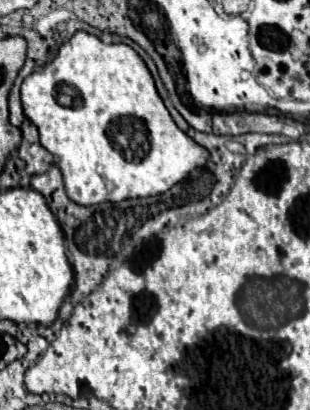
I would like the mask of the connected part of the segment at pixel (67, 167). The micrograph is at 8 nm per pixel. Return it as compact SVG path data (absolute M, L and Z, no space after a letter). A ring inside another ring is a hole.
M78 31L72 35L72 39L68 43L64 43L56 55L54 61L50 61L46 67L42 67L42 71L32 73L30 77L24 79L22 83L22 107L24 107L24 115L38 127L40 131L40 141L42 145L56 157L56 165L60 167L62 175L64 175L64 185L66 185L66 195L78 203L78 205L96 205L96 203L104 203L104 201L124 201L130 198L143 198L157 196L165 193L176 185L178 181L182 181L192 169L202 167L208 159L208 151L198 145L192 137L188 137L170 117L162 97L156 91L154 79L146 67L146 63L142 61L142 57L126 43L102 43L96 35L90 35L86 31Z

